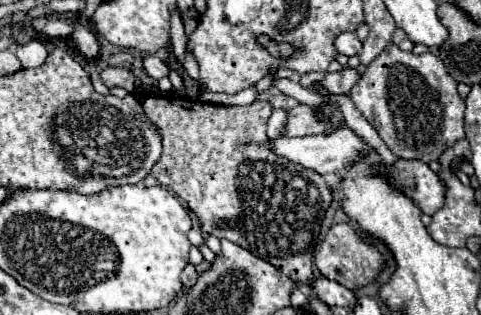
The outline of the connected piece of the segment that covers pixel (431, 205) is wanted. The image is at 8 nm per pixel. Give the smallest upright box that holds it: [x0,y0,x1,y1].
[383,159,445,216]

